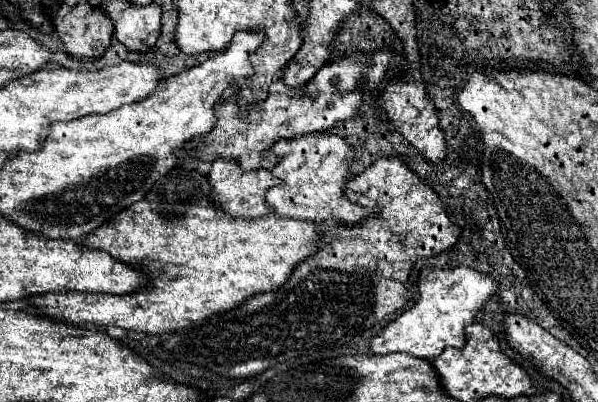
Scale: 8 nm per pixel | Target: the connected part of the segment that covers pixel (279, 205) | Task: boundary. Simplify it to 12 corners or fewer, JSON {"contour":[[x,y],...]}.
{"contour":[[342,137],[280,139],[266,191],[280,217],[354,225],[342,193],[356,149]]}

